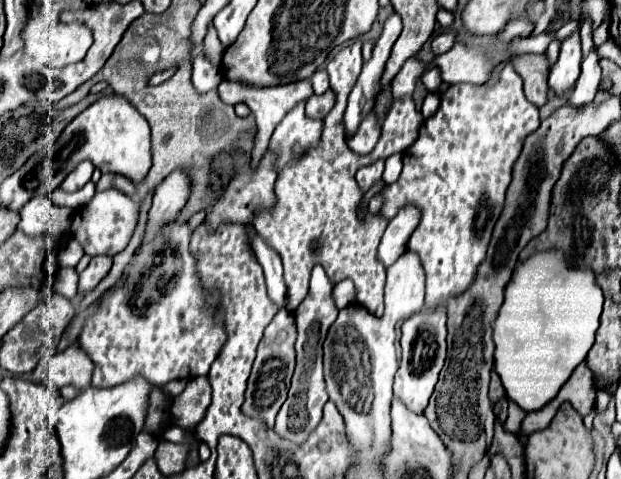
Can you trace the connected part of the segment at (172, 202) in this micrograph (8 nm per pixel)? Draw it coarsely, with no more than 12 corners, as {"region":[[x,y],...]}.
{"region":[[177,169],[157,185],[143,241],[177,219],[191,177]]}

